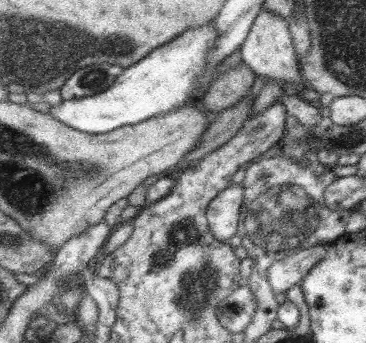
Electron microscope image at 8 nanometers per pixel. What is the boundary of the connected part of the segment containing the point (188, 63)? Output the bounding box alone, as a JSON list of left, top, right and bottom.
[48,21,216,135]

